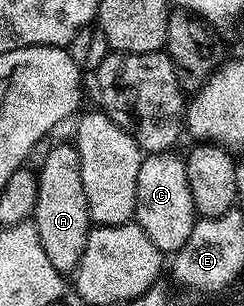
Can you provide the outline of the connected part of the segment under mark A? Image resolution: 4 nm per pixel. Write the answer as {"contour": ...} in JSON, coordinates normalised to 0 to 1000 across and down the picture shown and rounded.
{"contour":[[[299,467],[238,471],[172,523],[172,552],[152,552],[156,631],[131,725],[164,765],[164,804],[180,804],[180,830],[197,830],[197,856],[230,869],[258,895],[299,892],[328,856],[328,830],[344,830],[344,804],[361,791],[361,765],[377,722],[361,699],[361,647],[344,634],[344,582],[328,582],[328,503]]]}

